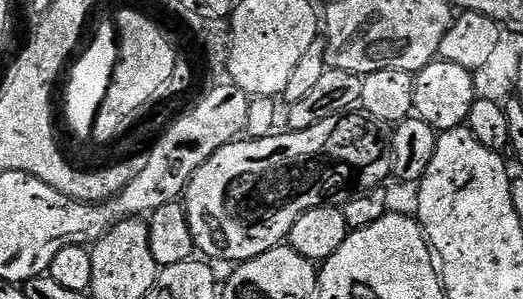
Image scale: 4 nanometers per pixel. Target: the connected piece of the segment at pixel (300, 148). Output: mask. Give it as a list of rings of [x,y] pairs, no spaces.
[[[365,112],[334,114],[331,118],[325,118],[316,124],[312,124],[312,128],[290,130],[285,133],[286,134],[275,132],[268,138],[246,138],[245,140],[229,142],[224,148],[220,148],[215,152],[215,154],[190,177],[190,182],[186,185],[186,193],[184,195],[186,215],[188,216],[190,227],[192,228],[194,245],[201,253],[203,250],[203,252],[207,254],[203,254],[207,259],[215,260],[214,258],[219,258],[222,262],[230,262],[229,264],[241,264],[252,260],[272,248],[283,245],[290,237],[292,224],[296,224],[296,220],[300,220],[300,216],[304,216],[304,212],[308,212],[317,206],[341,203],[351,196],[364,194],[367,190],[379,189],[379,187],[383,185],[382,181],[384,181],[386,177],[389,179],[391,175],[393,175],[394,157],[390,151],[391,135],[388,133],[387,127],[383,125],[383,123],[377,122],[375,118],[370,117],[370,115]]]

